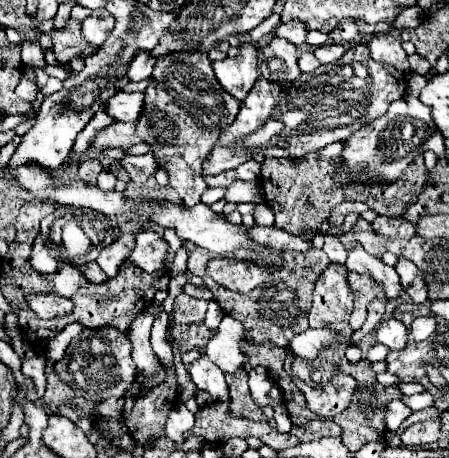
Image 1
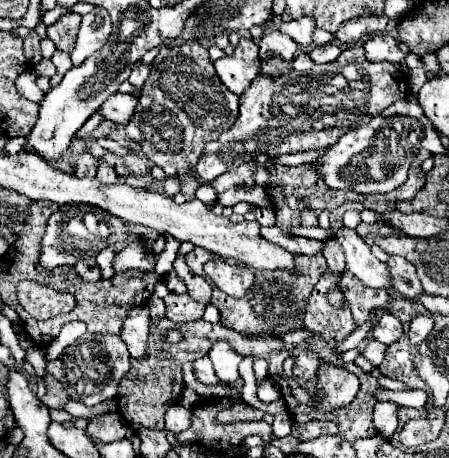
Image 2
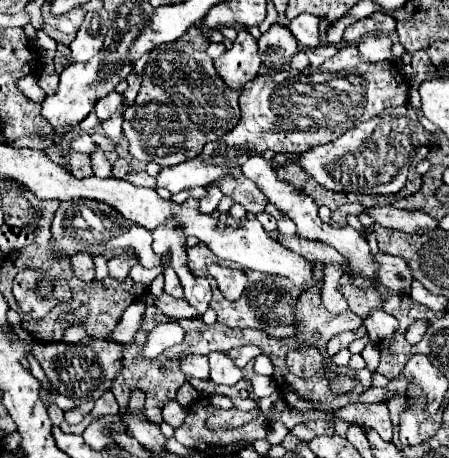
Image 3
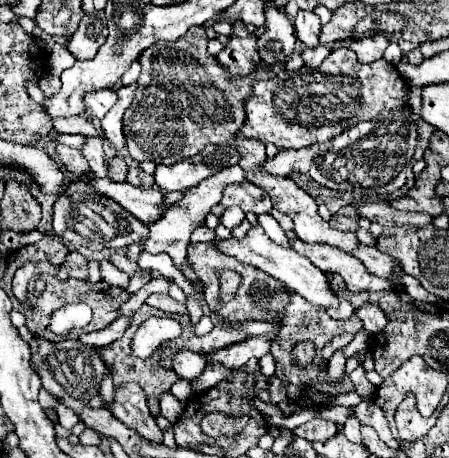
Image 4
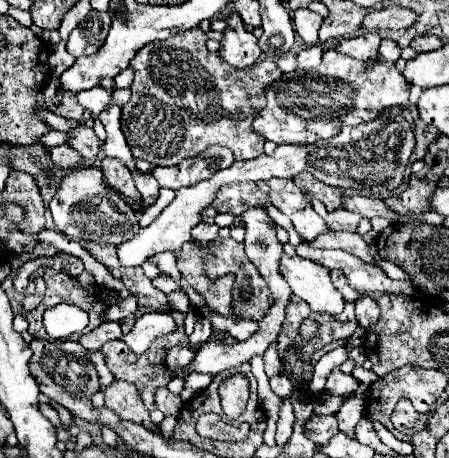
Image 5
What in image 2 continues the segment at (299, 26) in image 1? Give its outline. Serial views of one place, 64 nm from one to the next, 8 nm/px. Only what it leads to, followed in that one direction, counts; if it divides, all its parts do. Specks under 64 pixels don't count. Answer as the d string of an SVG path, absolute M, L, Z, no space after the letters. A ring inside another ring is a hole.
M300 16L296 20L282 22L282 26L280 26L280 32L288 34L300 46L310 46L312 44L314 30L316 30L316 22L312 20L312 16Z

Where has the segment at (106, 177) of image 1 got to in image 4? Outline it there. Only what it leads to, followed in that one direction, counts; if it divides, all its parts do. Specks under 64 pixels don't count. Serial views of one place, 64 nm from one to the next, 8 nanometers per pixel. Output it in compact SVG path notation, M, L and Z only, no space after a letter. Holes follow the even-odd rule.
M84 136L82 154L90 164L90 170L96 174L96 178L106 176L106 162L104 162L104 150L102 150L102 138L100 136Z

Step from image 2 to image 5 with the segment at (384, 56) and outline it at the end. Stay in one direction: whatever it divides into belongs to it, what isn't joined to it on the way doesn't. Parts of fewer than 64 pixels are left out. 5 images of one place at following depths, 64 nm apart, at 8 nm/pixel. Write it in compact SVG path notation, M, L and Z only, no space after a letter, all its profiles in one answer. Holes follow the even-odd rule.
M364 32L364 34L354 36L354 38L338 40L334 50L338 50L340 54L346 54L350 58L364 60L364 58L376 56L378 46L380 46L380 34L378 32Z

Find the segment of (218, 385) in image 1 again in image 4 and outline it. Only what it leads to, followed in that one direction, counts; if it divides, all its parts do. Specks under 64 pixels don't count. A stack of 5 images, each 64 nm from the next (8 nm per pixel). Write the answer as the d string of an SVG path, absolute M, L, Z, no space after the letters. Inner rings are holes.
M178 350L174 354L172 368L184 380L194 380L204 370L204 366L206 366L206 360L202 354L196 354L190 350Z

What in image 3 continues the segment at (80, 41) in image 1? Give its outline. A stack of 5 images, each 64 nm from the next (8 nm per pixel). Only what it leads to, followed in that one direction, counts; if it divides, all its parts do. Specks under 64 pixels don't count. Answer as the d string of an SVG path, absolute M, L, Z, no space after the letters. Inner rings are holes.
M44 2L42 6L42 18L44 18L44 24L42 24L42 30L54 38L56 42L62 42L62 44L70 44L78 32L78 26L82 24L86 12L82 10L82 6L74 8L72 12L68 14L62 14L62 16L54 16L52 14L52 4L50 2Z

